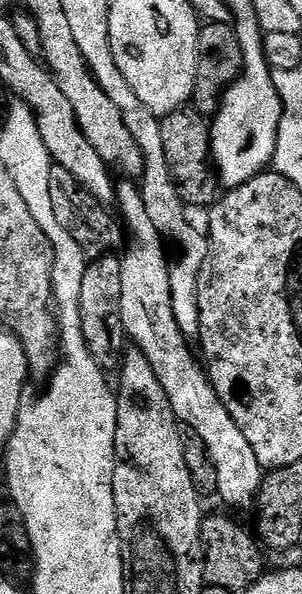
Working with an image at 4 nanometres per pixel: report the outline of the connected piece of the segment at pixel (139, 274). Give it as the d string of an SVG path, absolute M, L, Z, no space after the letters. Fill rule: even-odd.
M121 180L116 183L116 188L115 206L116 209L121 209L120 217L127 231L127 247L129 246L129 255L124 255L121 264L121 315L128 341L141 350L143 356L147 356L151 368L155 368L155 376L159 376L159 384L163 384L163 392L167 392L167 400L178 423L195 428L203 444L207 444L211 464L215 464L215 473L219 475L219 498L229 506L252 507L261 493L263 481L259 456L255 456L251 444L247 444L247 436L239 432L239 424L235 424L235 420L219 400L204 365L199 361L195 350L193 355L193 350L189 347L192 346L190 339L183 336L176 323L171 304L171 258L167 253L167 242L155 228L155 224L151 224L151 216L147 216L147 204L143 204L138 183Z

